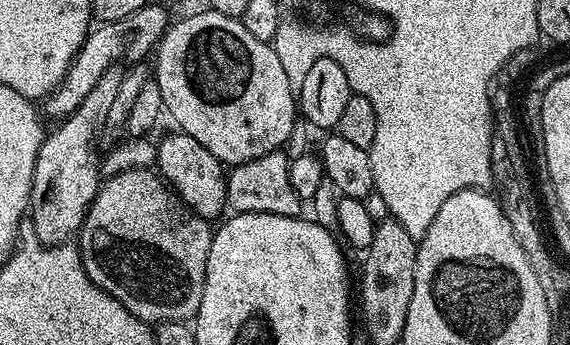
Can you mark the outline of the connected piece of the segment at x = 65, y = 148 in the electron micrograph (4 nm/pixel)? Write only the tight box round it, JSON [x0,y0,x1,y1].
[30,64,125,247]

